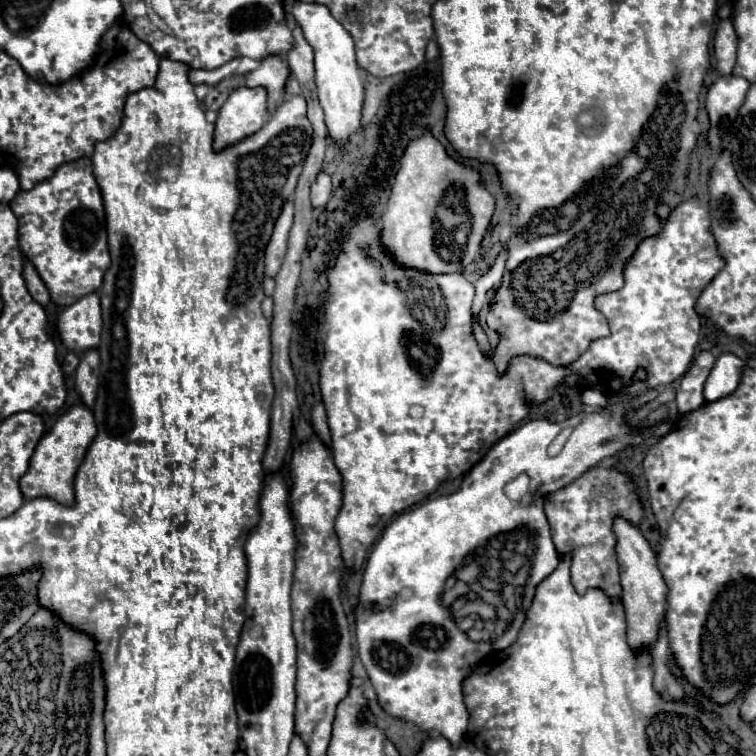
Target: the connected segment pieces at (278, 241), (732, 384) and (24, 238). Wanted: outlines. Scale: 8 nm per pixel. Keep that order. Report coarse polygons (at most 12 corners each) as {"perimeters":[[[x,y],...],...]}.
{"perimeters":[[[287,201],[273,237],[265,249],[265,275],[281,267],[291,225],[293,205]],[[723,353],[705,381],[705,401],[739,385],[743,359]],[[91,159],[9,207],[55,305],[111,265]]]}

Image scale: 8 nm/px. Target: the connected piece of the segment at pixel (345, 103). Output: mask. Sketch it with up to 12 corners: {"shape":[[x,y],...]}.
{"shape":[[321,3],[293,5],[315,51],[329,135],[361,127],[363,71],[353,37]]}

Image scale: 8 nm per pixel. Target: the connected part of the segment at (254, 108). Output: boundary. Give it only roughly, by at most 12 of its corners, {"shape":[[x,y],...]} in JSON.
{"shape":[[237,87],[219,109],[215,149],[265,125],[265,87]]}

